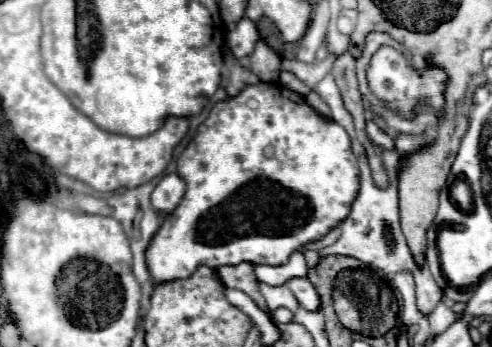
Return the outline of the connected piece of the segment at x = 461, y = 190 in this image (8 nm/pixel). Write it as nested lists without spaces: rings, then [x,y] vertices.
[[[456,179],[452,183],[452,187],[450,187],[450,199],[462,211],[470,211],[472,209],[472,191],[470,191],[470,185],[464,179]]]

